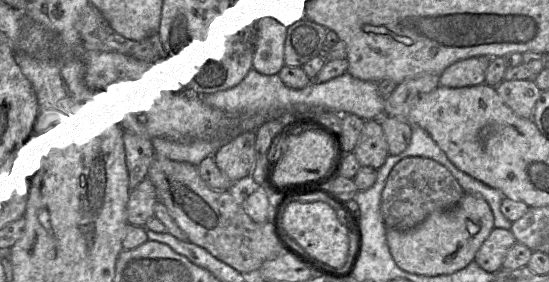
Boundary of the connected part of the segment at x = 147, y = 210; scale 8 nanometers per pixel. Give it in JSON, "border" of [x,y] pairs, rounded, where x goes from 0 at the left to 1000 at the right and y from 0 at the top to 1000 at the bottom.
{"border":[[[264,628],[237,677],[231,716],[231,787],[248,801],[262,801],[275,766],[281,766],[279,730],[284,702],[282,663],[270,628]]]}

